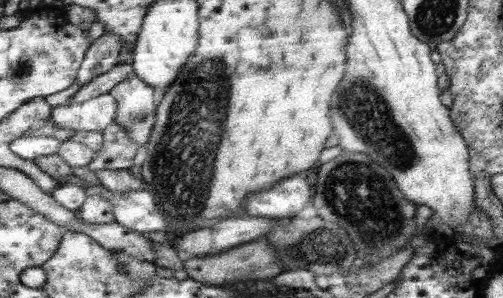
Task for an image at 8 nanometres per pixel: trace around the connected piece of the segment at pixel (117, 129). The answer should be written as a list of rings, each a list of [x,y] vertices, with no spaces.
[[[114,120],[101,132],[104,145],[101,151],[96,153],[95,159],[88,163],[89,171],[100,169],[128,170],[134,166],[134,158],[138,153],[139,145],[129,138],[125,127]]]

